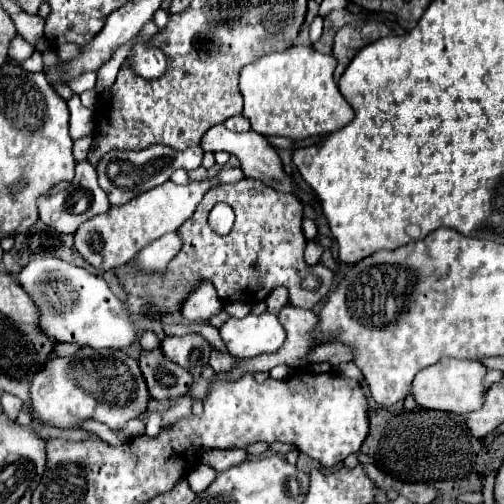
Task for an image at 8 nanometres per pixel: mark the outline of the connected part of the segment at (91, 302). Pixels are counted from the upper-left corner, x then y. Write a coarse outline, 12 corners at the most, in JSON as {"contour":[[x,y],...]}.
{"contour":[[54,256],[16,280],[56,342],[128,348],[136,330],[102,276]]}

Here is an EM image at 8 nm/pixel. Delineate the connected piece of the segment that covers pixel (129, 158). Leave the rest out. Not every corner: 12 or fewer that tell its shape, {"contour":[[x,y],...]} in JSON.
{"contour":[[200,146],[114,150],[98,164],[110,206],[202,164]]}

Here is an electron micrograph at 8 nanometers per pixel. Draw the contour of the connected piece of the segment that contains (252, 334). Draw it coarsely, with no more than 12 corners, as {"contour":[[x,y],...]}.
{"contour":[[274,314],[228,318],[220,338],[234,358],[278,350],[286,332]]}

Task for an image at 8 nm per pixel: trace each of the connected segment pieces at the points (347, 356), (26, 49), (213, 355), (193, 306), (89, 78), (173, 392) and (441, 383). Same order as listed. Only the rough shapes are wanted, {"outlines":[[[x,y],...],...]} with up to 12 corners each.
{"outlines":[[[338,342],[314,348],[306,360],[332,366],[354,360],[354,348]],[[22,36],[12,38],[8,56],[18,62],[34,52]],[[216,348],[210,352],[214,372],[230,370],[238,360]],[[202,282],[182,306],[190,322],[210,320],[222,302],[210,282]],[[96,72],[78,74],[68,82],[72,92],[82,94],[96,84]],[[142,352],[140,370],[156,400],[184,396],[192,374]],[[442,358],[410,394],[430,410],[468,414],[484,402],[486,366]]]}

